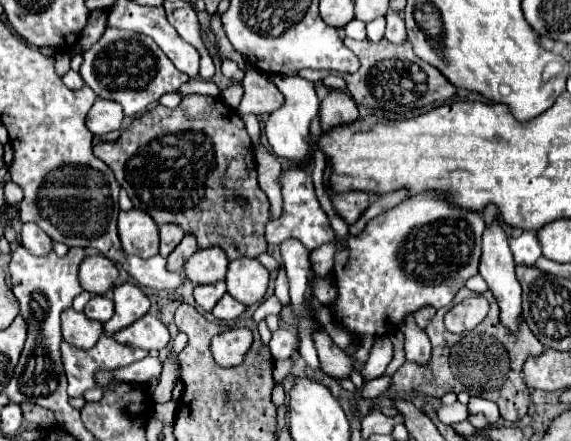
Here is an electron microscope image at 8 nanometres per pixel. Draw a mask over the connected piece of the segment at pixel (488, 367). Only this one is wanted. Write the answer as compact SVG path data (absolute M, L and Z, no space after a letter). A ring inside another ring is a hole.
M487 290L483 296L489 300L491 308L485 320L475 326L469 332L453 334L445 328L443 316L451 306L445 306L437 310L437 314L427 324L425 332L431 340L433 354L427 368L421 368L417 364L405 362L391 378L391 386L387 390L389 400L403 400L409 398L411 392L427 396L427 398L441 398L447 392L469 392L469 396L481 396L487 400L493 400L499 406L501 418L505 420L519 420L525 416L529 406L529 394L531 390L523 382L521 368L529 356L541 354L543 344L533 336L529 326L523 322L523 328L519 334L509 334L497 320L497 302L493 294ZM457 370L457 372L455 372Z

